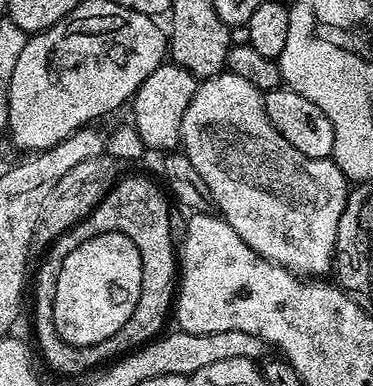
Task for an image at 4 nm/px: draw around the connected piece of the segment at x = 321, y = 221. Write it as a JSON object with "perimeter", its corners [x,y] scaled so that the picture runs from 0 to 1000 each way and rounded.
{"perimeter":[[[609,189],[579,194],[571,205],[544,207],[528,223],[525,246],[509,262],[509,272],[499,272],[499,293],[483,316],[483,347],[491,399],[509,407],[509,427],[520,427],[520,438],[531,438],[542,469],[552,469],[552,490],[563,500],[576,544],[590,565],[619,583],[627,604],[638,604],[638,614],[649,614],[649,624],[660,624],[660,635],[670,635],[670,645],[681,645],[681,655],[692,655],[705,671],[721,671],[729,681],[743,681],[748,692],[764,692],[796,718],[869,718],[877,715],[869,712],[877,702],[882,710],[893,699],[901,658],[901,596],[906,573],[917,562],[917,541],[928,541],[938,469],[922,456],[917,438],[906,438],[898,412],[820,407],[820,396],[799,396],[799,386],[788,386],[788,376],[777,376],[777,365],[767,365],[767,355],[756,355],[756,345],[745,345],[745,334],[735,334],[735,324],[724,324],[724,303],[713,303],[702,238],[681,220],[670,220],[670,210]]]}

